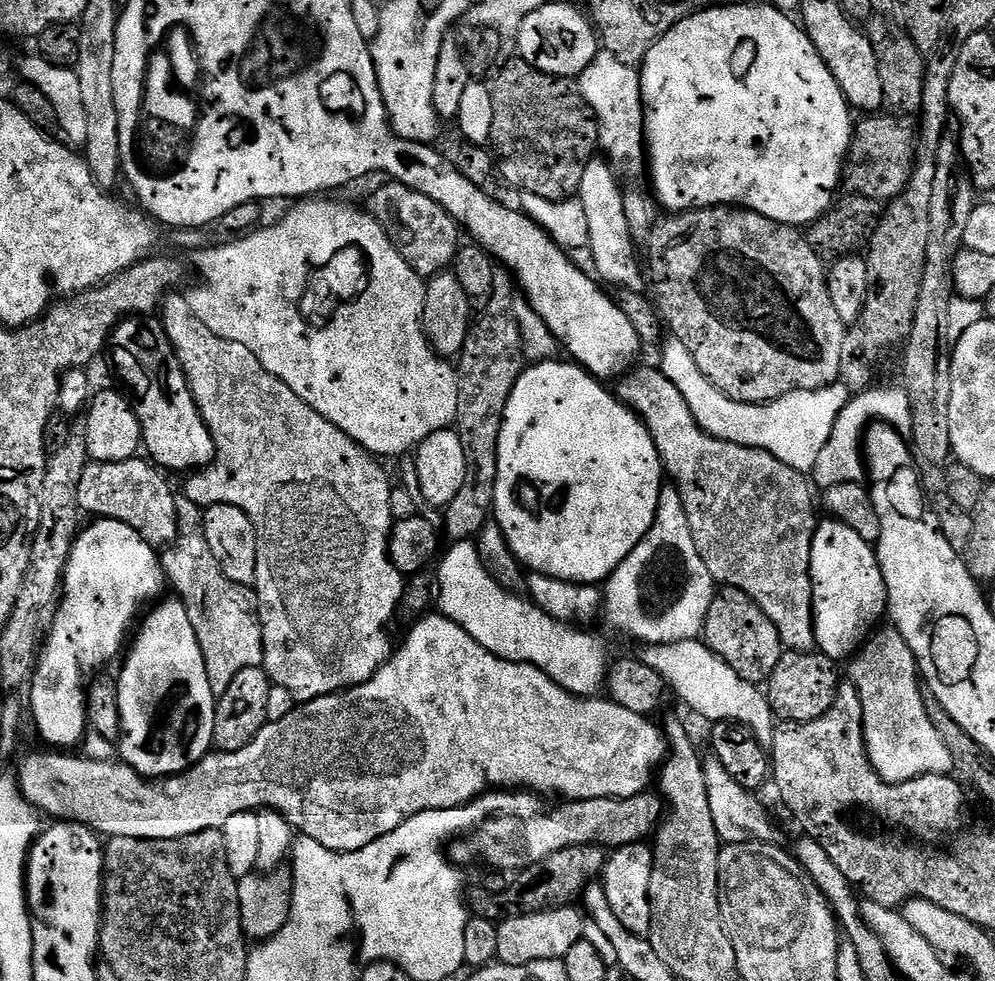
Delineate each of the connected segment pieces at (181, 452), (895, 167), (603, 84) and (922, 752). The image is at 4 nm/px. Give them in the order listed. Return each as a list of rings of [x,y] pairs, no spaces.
[[[159,319],[121,320],[112,332],[111,352],[112,364],[136,411],[142,448],[145,453],[149,452],[151,463],[169,473],[187,473],[210,464],[216,456],[212,435],[196,408],[176,351],[172,349],[170,338],[166,338],[166,330]]]
[[[868,114],[863,117],[864,121],[855,125],[852,133],[852,145],[848,147],[848,159],[844,162],[842,173],[842,188],[845,193],[887,202],[902,194],[902,190],[910,182],[912,167],[916,165],[916,146],[918,143],[918,128],[912,124],[907,115]]]
[[[603,50],[597,51],[594,62],[586,66],[586,70],[578,77],[580,93],[586,98],[592,115],[598,126],[600,135],[599,151],[606,157],[608,164],[614,166],[617,177],[628,180],[645,175],[646,172],[646,141],[644,138],[644,103],[640,93],[640,73],[626,62],[618,62],[614,54]]]
[[[895,628],[880,630],[873,631],[850,660],[850,683],[862,698],[864,741],[870,762],[888,784],[905,784],[926,774],[947,776],[953,771],[950,750],[946,750],[946,742],[926,714],[926,692],[914,654]]]

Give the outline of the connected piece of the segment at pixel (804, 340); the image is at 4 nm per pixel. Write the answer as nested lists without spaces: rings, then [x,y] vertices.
[[[721,206],[718,208],[698,208],[694,212],[686,212],[683,214],[664,214],[657,219],[653,226],[653,233],[646,242],[648,248],[648,264],[646,260],[646,268],[650,273],[650,284],[656,287],[656,296],[654,295],[655,303],[658,305],[658,311],[662,317],[663,323],[672,331],[671,335],[682,342],[686,346],[686,350],[693,355],[694,361],[697,362],[699,370],[705,375],[718,390],[724,393],[732,400],[738,400],[742,404],[767,404],[769,400],[780,400],[786,394],[797,392],[798,390],[818,390],[819,388],[829,388],[830,385],[837,383],[840,380],[840,367],[842,366],[842,342],[844,341],[844,334],[846,325],[838,318],[838,313],[834,310],[834,305],[830,300],[828,293],[828,272],[826,271],[825,261],[818,258],[818,254],[814,254],[814,250],[810,246],[807,235],[799,227],[783,224],[782,222],[774,222],[770,218],[766,218],[762,214],[752,212],[748,208],[741,208],[739,206]]]

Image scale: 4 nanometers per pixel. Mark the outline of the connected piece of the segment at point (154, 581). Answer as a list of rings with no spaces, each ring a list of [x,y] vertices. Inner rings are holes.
[[[103,518],[92,522],[88,529],[77,535],[72,541],[69,560],[65,564],[62,583],[62,595],[59,597],[55,616],[42,640],[38,652],[35,669],[30,677],[32,693],[26,700],[30,705],[30,716],[45,740],[45,745],[56,750],[72,750],[81,743],[89,727],[86,699],[86,683],[84,684],[84,668],[100,668],[108,664],[124,648],[124,639],[136,620],[143,604],[148,604],[163,588],[166,588],[164,565],[157,549],[151,548],[126,522],[106,520]]]

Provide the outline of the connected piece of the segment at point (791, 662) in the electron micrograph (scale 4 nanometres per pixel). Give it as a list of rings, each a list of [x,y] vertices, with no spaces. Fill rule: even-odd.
[[[819,650],[785,651],[766,681],[766,695],[777,721],[805,724],[822,718],[822,714],[826,714],[826,710],[830,710],[830,706],[836,701],[836,690],[842,683],[842,677],[836,673],[836,668],[837,661],[831,660]]]

